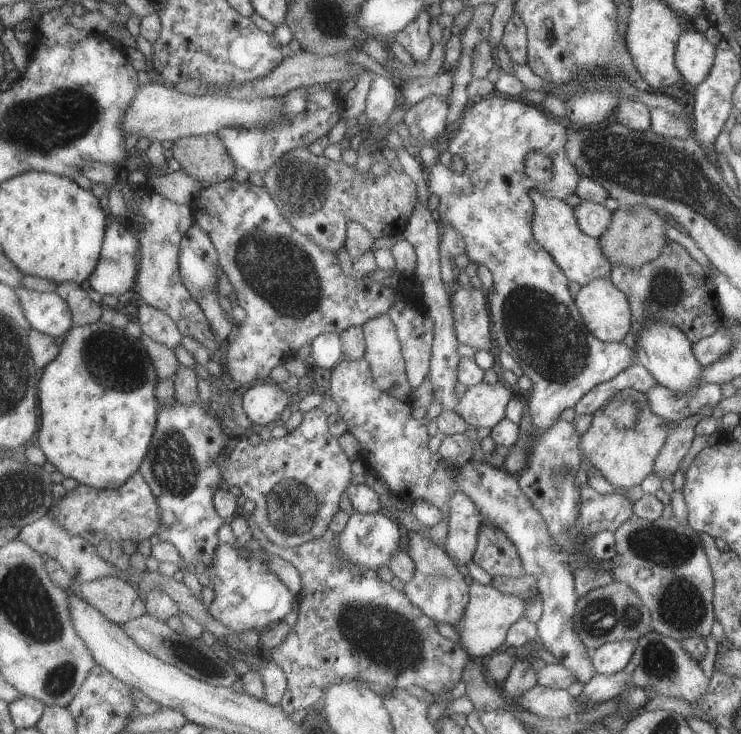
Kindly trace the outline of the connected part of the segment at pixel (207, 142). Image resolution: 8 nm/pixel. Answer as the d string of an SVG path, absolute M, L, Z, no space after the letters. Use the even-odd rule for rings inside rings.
M218 133L177 140L172 150L182 168L207 186L236 178L238 166Z

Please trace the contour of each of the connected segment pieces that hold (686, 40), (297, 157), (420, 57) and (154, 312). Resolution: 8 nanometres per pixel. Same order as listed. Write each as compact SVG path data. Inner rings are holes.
M695 30L682 32L676 40L674 52L674 65L680 72L681 79L689 82L691 86L697 86L710 71L714 59L714 42L709 42L703 33Z
M307 146L297 147L283 154L262 177L263 186L290 220L291 226L309 235L323 247L323 250L335 253L337 256L346 250L348 225L351 220L363 224L375 239L401 234L417 202L417 184L405 171L398 172L390 168L383 176L373 176L369 171L363 174L355 168L355 165L350 166L342 160L333 161L325 156L315 156Z
M423 9L401 32L395 35L396 40L410 54L414 64L427 62L431 56L431 14Z
M144 302L139 306L138 320L143 334L151 335L157 342L172 349L181 344L183 333L175 320L165 311Z

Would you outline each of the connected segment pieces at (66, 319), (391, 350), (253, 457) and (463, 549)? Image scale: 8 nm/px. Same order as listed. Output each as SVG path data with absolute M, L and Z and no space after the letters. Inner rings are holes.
M21 286L17 294L29 322L39 332L59 338L75 326L70 304L57 291L42 293Z
M390 312L379 314L364 324L366 334L367 359L372 366L375 382L380 389L389 391L392 395L407 401L413 388L410 383L409 375L406 369L406 358L404 357L403 345L400 341L398 326L395 326L394 320Z
M315 407L305 411L300 425L284 437L270 438L255 445L249 442L247 433L238 435L233 451L220 461L220 465L230 488L239 490L247 499L255 502L253 515L267 536L279 546L298 547L323 536L330 528L341 508L341 496L347 492L353 476L351 462L340 440L329 432L327 414Z
M454 491L448 499L447 522L446 554L456 565L467 565L473 560L475 538L481 526L478 507L465 493Z

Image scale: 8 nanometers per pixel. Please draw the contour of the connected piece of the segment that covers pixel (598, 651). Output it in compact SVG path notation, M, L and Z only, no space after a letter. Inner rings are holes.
M613 641L606 642L590 652L590 661L596 674L609 676L623 670L632 652L635 642Z

